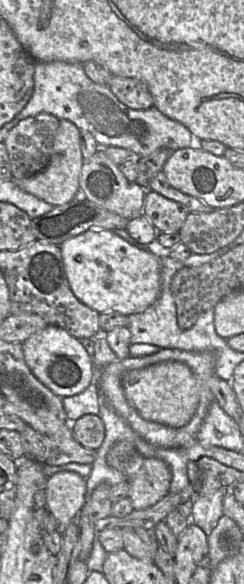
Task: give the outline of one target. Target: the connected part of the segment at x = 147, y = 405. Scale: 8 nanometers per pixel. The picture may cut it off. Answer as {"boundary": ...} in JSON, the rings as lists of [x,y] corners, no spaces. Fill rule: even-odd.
{"boundary":[[[179,361],[129,370],[122,375],[121,381],[126,399],[142,418],[169,427],[187,425],[200,401],[197,378],[186,364]]]}

